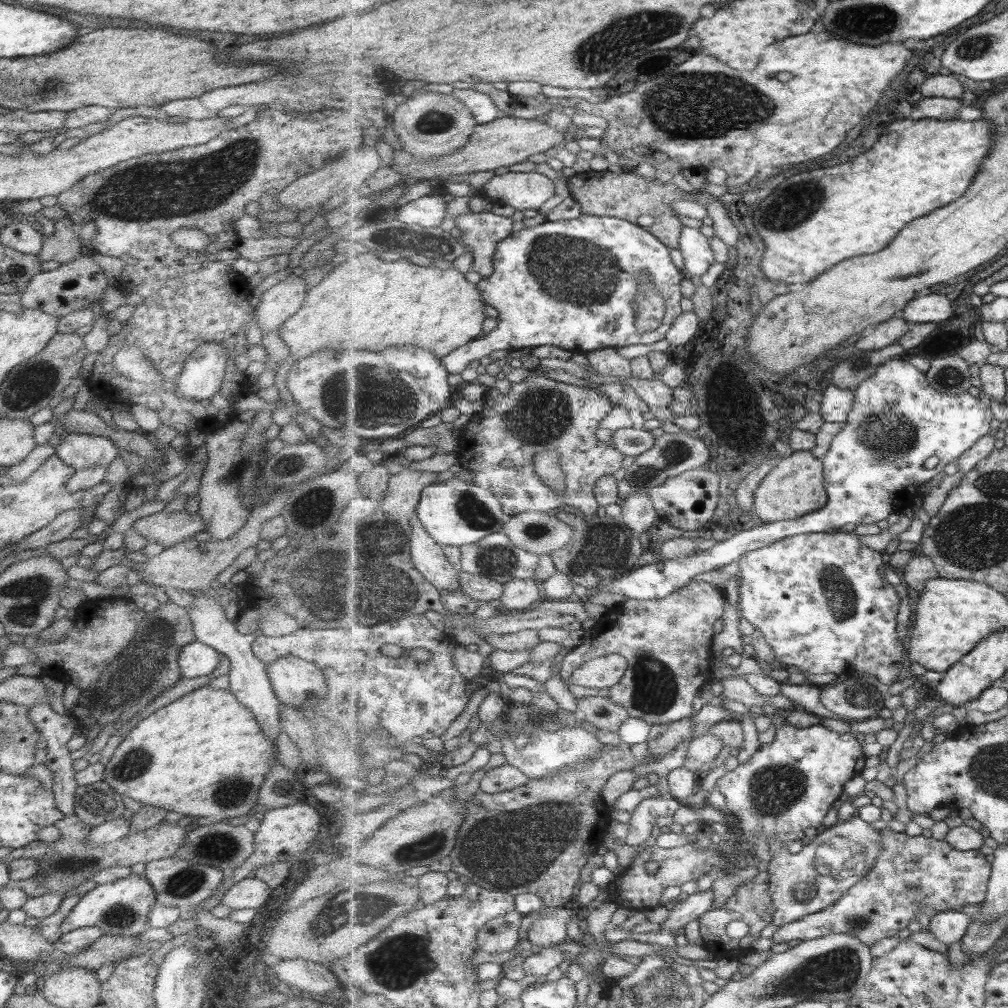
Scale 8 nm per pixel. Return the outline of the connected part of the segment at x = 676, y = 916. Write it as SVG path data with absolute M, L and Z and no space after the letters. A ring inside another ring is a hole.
M713 888L687 896L672 908L668 919L657 931L668 930L671 933L672 930L684 928L694 920L701 920L714 908L716 897L716 891Z

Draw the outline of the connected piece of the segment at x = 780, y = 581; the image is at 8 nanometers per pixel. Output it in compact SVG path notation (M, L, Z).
M838 531L836 533L812 533L800 534L795 537L775 542L770 546L753 550L746 553L740 560L741 564L741 610L743 616L757 629L765 633L768 642L776 649L777 660L782 664L792 665L805 671L807 674L846 674L848 670L856 671L856 673L869 674L870 677L878 678L883 684L896 684L898 680L900 666L904 665L904 646L902 641L898 639L898 614L900 614L900 596L898 590L890 585L886 579L880 576L880 566L888 564L888 555L874 550L872 547L866 546L860 535L856 533L846 533Z

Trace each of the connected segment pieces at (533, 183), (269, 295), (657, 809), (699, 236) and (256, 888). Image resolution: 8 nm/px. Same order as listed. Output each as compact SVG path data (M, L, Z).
M512 169L502 176L495 175L483 188L481 193L496 205L510 205L519 211L540 210L550 199L556 197L556 182L546 174L538 172L519 173Z
M291 274L266 290L257 310L257 323L261 330L278 332L280 326L300 310L309 288L301 276Z
M649 797L644 799L635 809L630 822L630 832L626 842L631 846L642 847L652 837L652 830L660 818L676 816L676 812L685 804L684 801L672 797Z
M684 228L680 249L684 254L686 268L692 276L704 276L710 266L716 263L709 239L698 228Z
M246 877L233 884L223 896L221 902L233 910L241 908L260 909L270 898L268 884L259 878Z

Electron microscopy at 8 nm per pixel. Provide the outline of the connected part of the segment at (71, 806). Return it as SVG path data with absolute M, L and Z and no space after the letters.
M40 703L34 705L32 709L28 708L28 716L30 716L30 720L34 722L34 726L36 726L38 732L40 732L41 738L46 741L48 755L43 764L50 769L55 776L52 789L55 794L58 810L65 816L77 816L75 814L75 790L79 787L79 784L75 779L77 771L73 768L74 761L71 758L71 751L67 748L67 743L79 732L78 720L74 718L71 713L63 716L56 714L49 703Z

